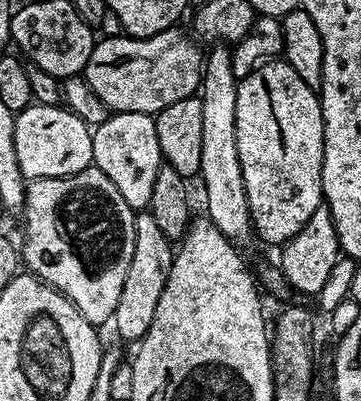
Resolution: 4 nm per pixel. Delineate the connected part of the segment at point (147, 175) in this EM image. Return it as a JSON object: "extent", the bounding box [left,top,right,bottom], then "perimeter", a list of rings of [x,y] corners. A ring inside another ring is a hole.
{"extent":[91,112,164,211],"perimeter":[[[112,112],[111,118],[105,123],[94,126],[91,134],[93,139],[93,165],[105,175],[109,175],[109,183],[121,191],[121,199],[129,203],[129,207],[136,211],[143,211],[151,204],[153,182],[157,179],[159,166],[164,164],[161,147],[157,143],[157,127],[154,116],[150,113],[117,113]]]}

